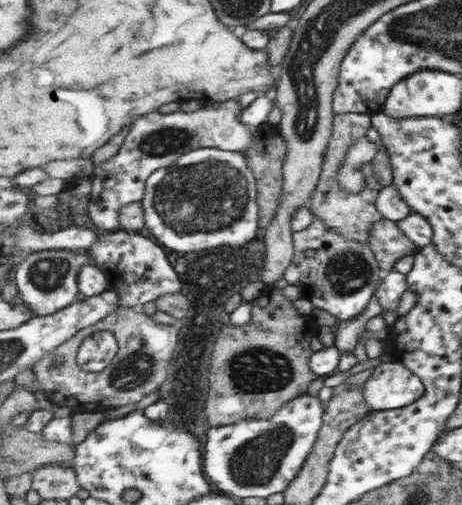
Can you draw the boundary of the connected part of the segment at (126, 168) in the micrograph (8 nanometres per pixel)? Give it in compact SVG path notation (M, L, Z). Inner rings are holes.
M261 92L244 94L237 100L219 103L216 107L204 106L193 112L177 111L161 114L158 110L138 116L131 131L115 158L97 166L92 181L90 219L102 232L118 228L121 208L142 202L146 196L148 179L161 168L173 166L181 156L201 148L219 148L230 152L243 152L253 146L252 127L240 119L240 114L261 96Z

